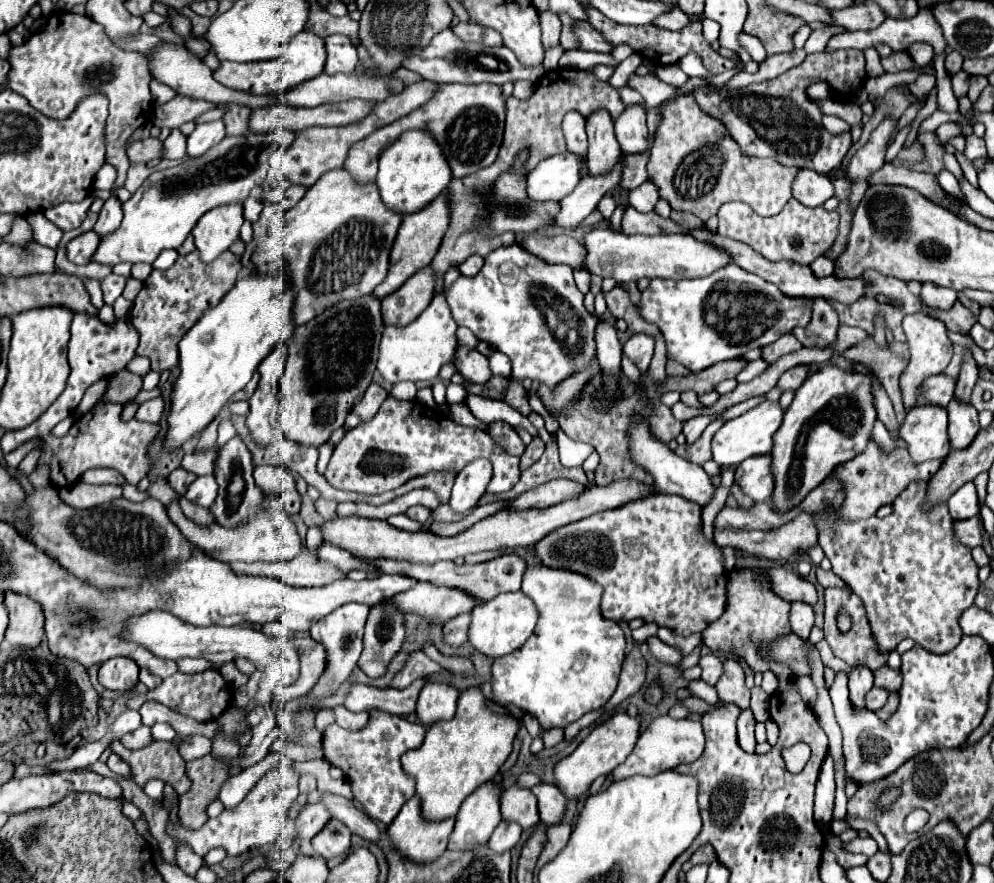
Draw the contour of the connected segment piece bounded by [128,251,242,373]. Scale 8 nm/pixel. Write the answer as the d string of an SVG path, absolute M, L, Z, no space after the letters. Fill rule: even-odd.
M196 251L188 255L180 255L176 263L166 269L154 269L150 277L144 281L142 291L134 299L128 321L140 335L140 345L136 355L144 355L152 363L152 371L164 371L178 365L178 343L190 331L190 327L204 315L206 309L216 307L222 297L234 287L236 277L240 273L240 257L222 253L216 261L204 265Z

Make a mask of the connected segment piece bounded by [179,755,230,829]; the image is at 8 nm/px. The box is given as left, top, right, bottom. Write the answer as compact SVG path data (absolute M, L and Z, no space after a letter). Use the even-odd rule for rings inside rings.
M212 755L186 763L186 773L192 781L190 791L179 797L181 824L198 829L206 823L206 805L218 797L218 789L230 775L230 767L212 759ZM200 811L200 813L198 813Z

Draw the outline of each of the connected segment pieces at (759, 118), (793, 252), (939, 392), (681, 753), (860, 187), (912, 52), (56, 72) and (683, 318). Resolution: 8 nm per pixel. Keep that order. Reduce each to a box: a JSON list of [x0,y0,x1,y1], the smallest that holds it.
[[694,49,864,173],[718,199,840,265],[920,375,956,407],[612,715,704,781],[846,117,896,209],[908,42,934,67],[8,11,152,193],[640,265,802,373]]

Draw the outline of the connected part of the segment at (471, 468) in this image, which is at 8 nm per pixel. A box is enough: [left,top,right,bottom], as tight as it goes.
[450,459,492,511]

